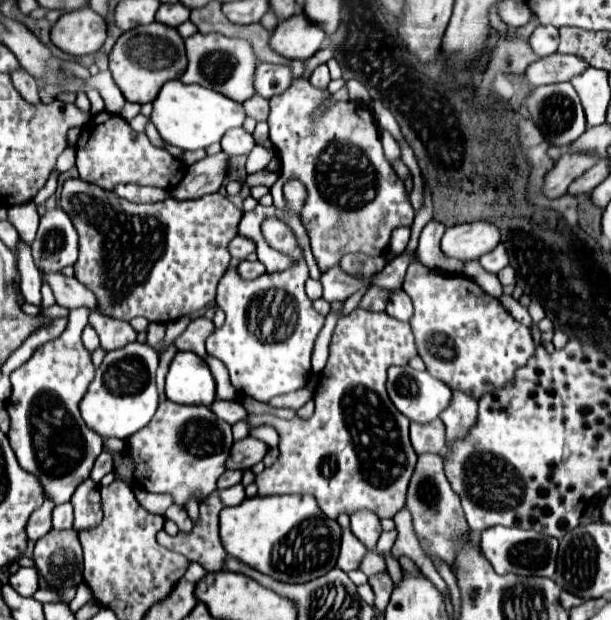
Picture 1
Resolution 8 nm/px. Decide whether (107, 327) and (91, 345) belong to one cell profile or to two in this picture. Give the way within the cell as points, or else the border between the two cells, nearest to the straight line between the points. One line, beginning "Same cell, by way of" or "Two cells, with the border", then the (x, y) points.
Two cells, with the border (88, 325), (91, 325), (95, 329), (95, 332), (98, 334), (98, 337), (100, 338), (100, 346)

